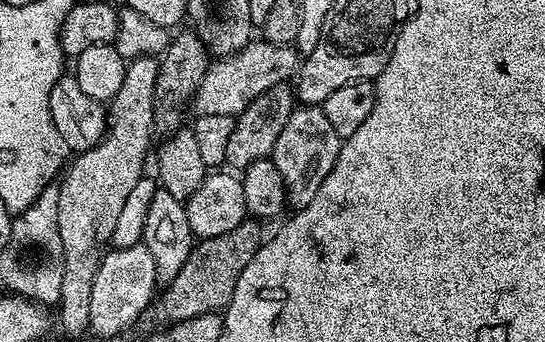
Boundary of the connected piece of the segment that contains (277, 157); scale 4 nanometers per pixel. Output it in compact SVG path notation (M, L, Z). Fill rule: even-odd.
M299 105L288 124L284 124L284 132L276 139L272 160L276 168L280 168L280 176L284 176L286 201L294 210L302 210L316 200L324 176L332 172L336 156L340 156L343 141L336 128L332 128L328 116L324 116L321 106Z

